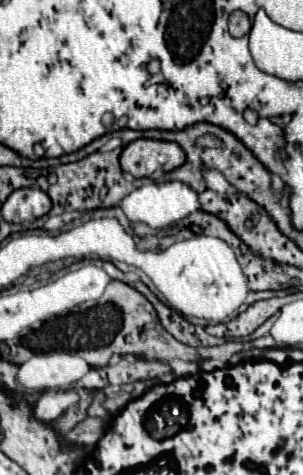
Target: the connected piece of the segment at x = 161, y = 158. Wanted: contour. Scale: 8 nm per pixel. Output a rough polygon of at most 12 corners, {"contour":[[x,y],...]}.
{"contour":[[137,139],[121,153],[135,179],[185,163],[177,143]]}

